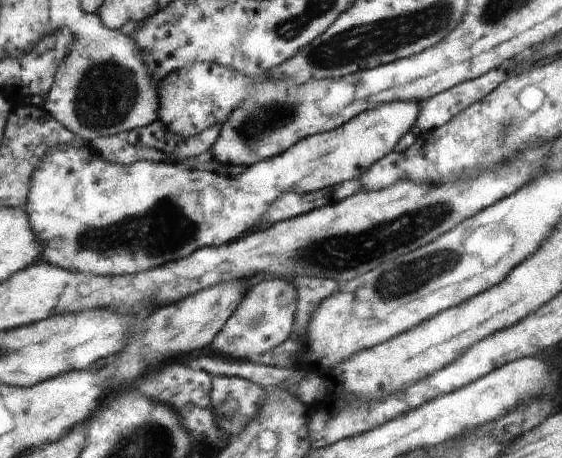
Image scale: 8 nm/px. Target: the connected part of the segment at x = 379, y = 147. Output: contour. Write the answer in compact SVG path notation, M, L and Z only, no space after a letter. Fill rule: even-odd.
M394 101L386 104L381 104L376 108L369 111L361 112L353 119L350 119L347 123L344 123L341 127L334 129L333 131L313 134L308 138L303 138L300 142L292 145L287 151L284 151L281 155L276 155L271 159L264 159L260 162L254 163L251 167L248 167L244 172L241 172L238 176L229 177L221 174L216 174L205 170L190 170L187 166L177 161L167 162L150 162L150 161L136 161L131 165L121 165L120 163L106 162L98 155L87 151L80 151L79 148L57 146L47 150L46 155L40 161L40 165L33 172L32 182L28 193L28 198L25 203L25 212L28 215L29 223L33 233L37 236L37 239L43 243L41 250L41 259L48 264L69 270L79 272L82 274L91 274L94 276L126 276L135 275L140 271L151 269L152 267L159 267L175 261L176 259L186 258L193 254L194 251L201 249L202 247L220 246L224 243L232 242L239 239L241 236L253 231L260 227L264 213L270 209L271 203L275 202L283 194L289 194L290 192L301 194L308 194L326 187L333 187L337 184L345 183L349 180L358 180L364 171L367 171L378 159L386 156L389 152L394 151L394 147L398 144L398 141L405 135L405 133L411 131L415 125L418 113L419 103L406 102L406 101ZM203 189L213 191L215 197L221 199L221 209L217 211L211 211L209 213L209 219L203 217L201 209L199 209L199 193ZM61 237L63 242L61 247L52 249L49 248L46 243L49 239L57 239Z

